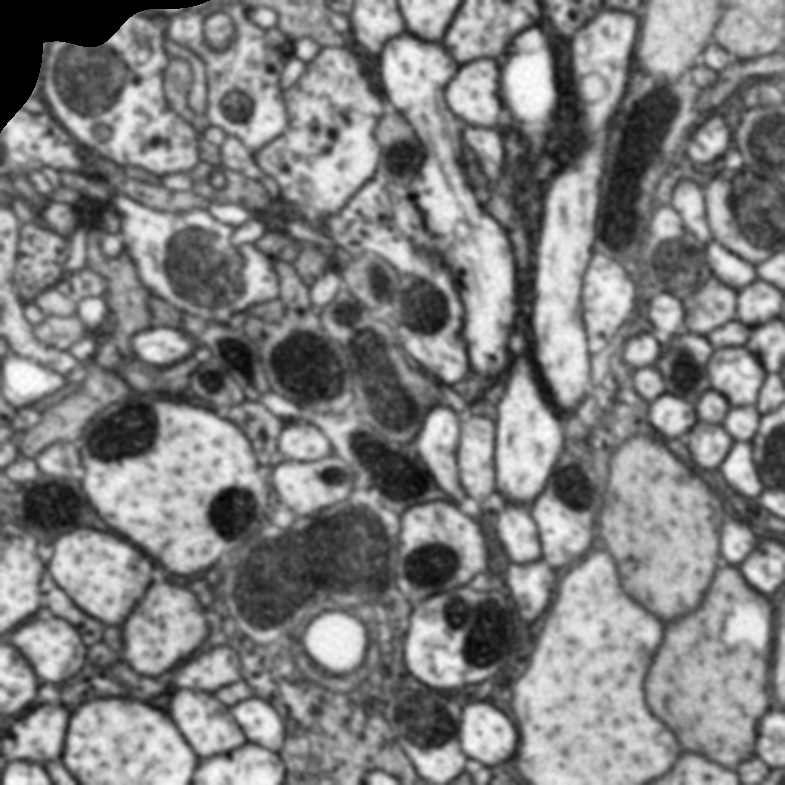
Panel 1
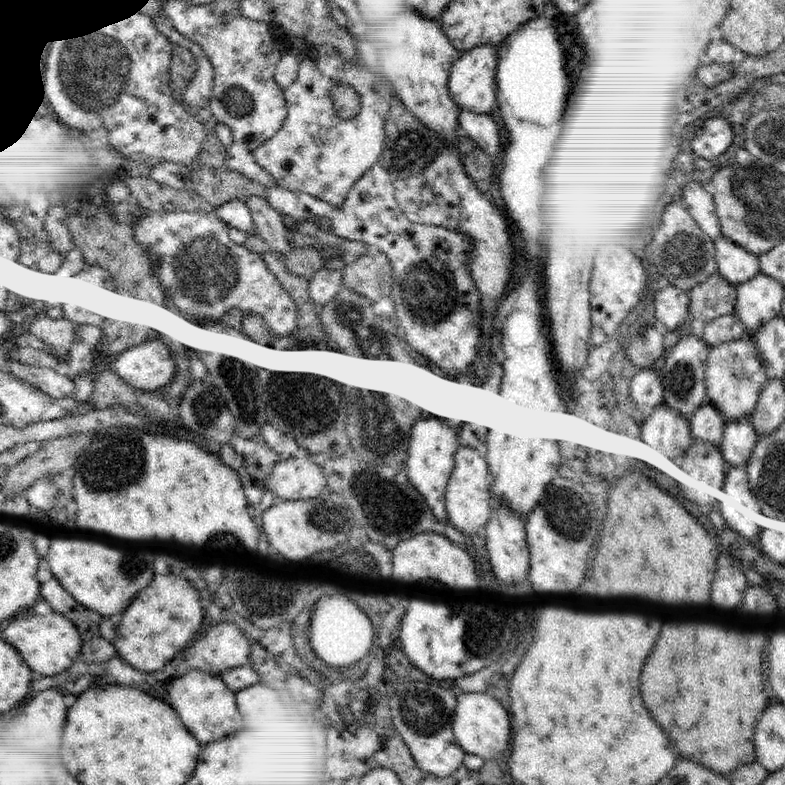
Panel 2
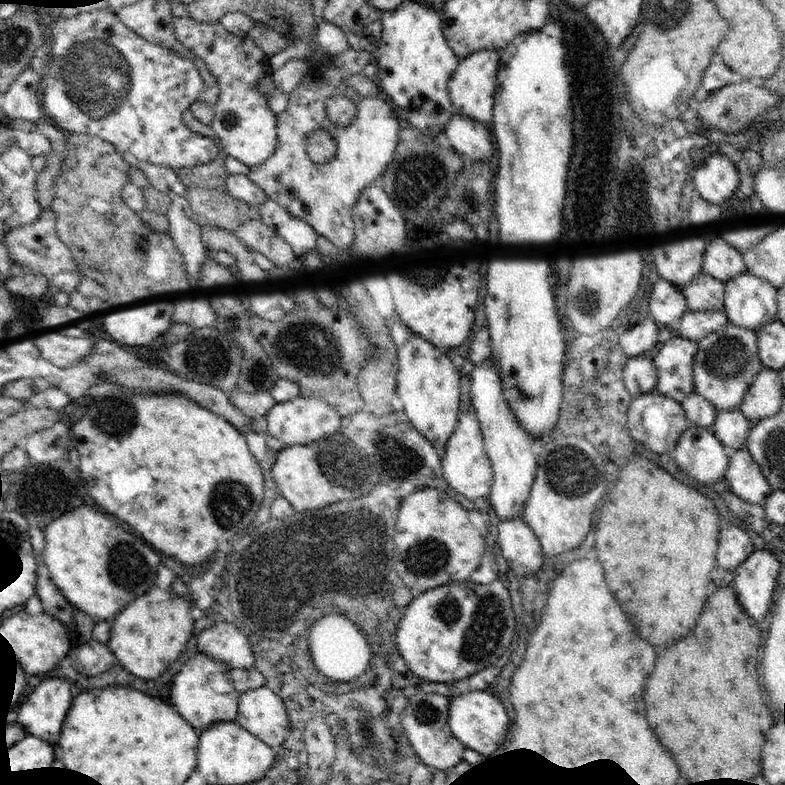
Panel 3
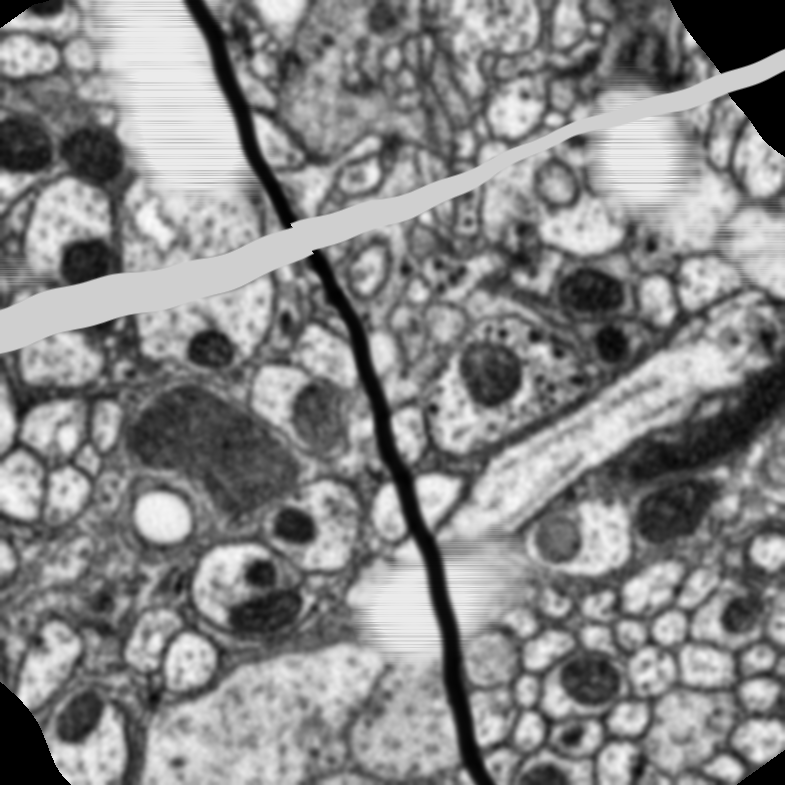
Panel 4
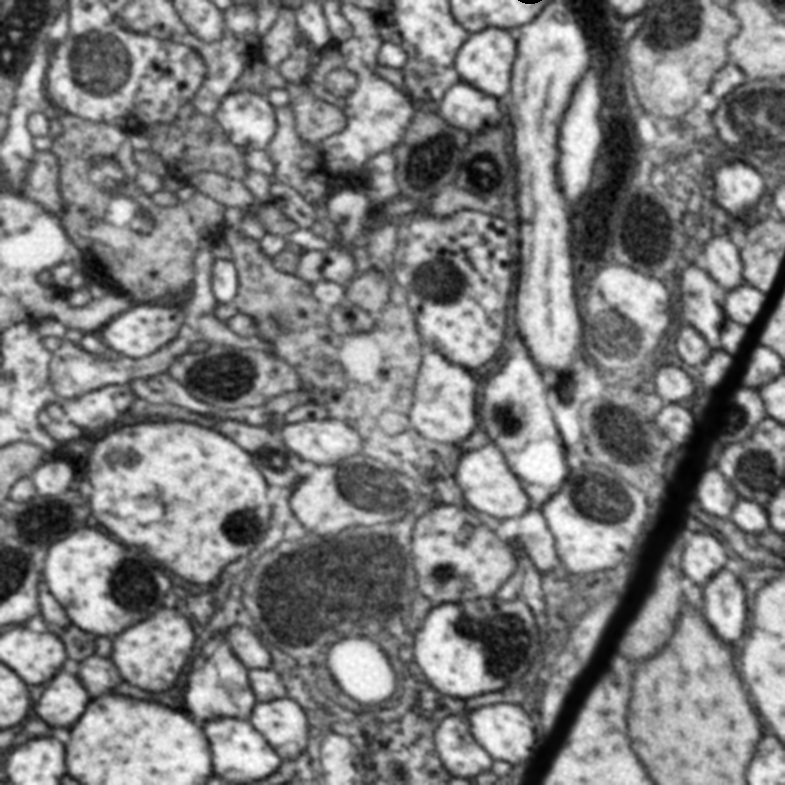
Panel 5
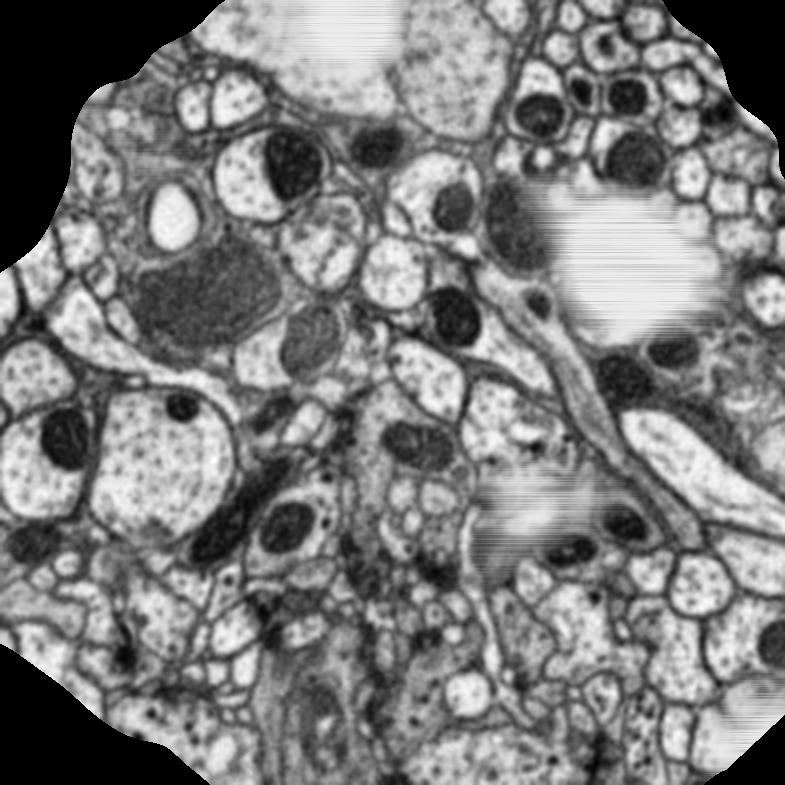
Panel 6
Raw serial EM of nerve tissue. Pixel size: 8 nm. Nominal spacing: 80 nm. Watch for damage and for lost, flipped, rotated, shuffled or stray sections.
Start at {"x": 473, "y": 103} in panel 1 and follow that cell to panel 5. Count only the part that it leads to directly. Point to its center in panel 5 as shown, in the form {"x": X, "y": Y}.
{"x": 486, "y": 63}

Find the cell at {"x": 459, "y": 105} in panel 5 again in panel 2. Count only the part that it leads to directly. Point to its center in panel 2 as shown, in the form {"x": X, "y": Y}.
{"x": 482, "y": 128}

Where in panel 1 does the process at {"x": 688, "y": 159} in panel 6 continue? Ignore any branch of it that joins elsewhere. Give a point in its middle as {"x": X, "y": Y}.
{"x": 761, "y": 301}

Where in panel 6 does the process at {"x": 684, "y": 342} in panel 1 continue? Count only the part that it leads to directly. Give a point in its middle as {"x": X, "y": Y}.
{"x": 584, "y": 179}

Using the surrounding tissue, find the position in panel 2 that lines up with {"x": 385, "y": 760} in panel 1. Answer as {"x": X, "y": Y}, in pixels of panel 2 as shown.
{"x": 385, "y": 753}

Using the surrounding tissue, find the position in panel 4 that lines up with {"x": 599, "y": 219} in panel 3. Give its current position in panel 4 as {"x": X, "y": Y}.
{"x": 675, "y": 467}

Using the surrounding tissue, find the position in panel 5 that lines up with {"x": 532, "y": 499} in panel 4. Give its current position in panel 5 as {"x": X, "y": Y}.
{"x": 567, "y": 332}

